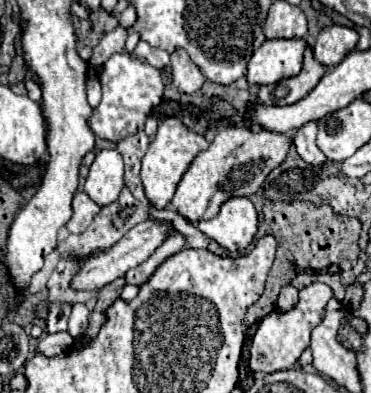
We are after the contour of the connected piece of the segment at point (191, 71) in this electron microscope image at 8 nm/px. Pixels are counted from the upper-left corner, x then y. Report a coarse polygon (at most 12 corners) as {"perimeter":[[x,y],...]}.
{"perimeter":[[184,49],[170,55],[172,83],[182,93],[202,87],[204,75]]}

